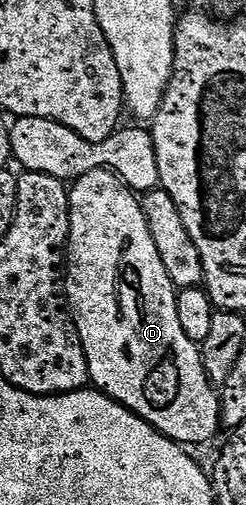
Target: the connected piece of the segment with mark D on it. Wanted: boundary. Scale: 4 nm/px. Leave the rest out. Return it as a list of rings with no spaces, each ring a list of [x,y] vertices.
[[[107,169],[86,173],[79,179],[73,180],[69,193],[70,237],[64,252],[64,298],[70,314],[74,316],[74,324],[84,349],[84,357],[88,361],[89,382],[97,390],[103,391],[108,398],[124,404],[129,411],[135,411],[141,419],[148,421],[160,434],[167,435],[169,439],[174,439],[183,445],[208,442],[217,431],[220,431],[222,417],[220,395],[215,384],[211,383],[210,378],[206,376],[199,344],[190,340],[188,333],[184,333],[184,328],[180,326],[180,317],[176,313],[178,291],[164,269],[164,261],[160,261],[160,253],[156,253],[156,241],[152,241],[152,233],[144,217],[141,198],[131,191],[117,175]]]

